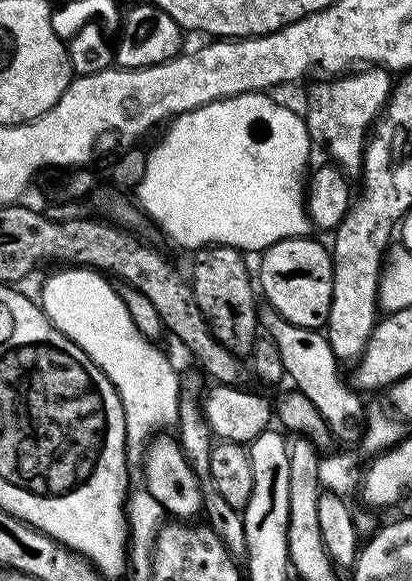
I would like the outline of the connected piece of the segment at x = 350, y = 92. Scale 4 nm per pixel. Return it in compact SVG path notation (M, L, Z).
M367 67L356 77L350 75L331 79L323 93L311 97L311 110L305 113L307 133L316 146L328 153L330 160L348 174L358 174L363 168L363 147L367 143L369 130L382 114L393 88L393 77L388 70Z

